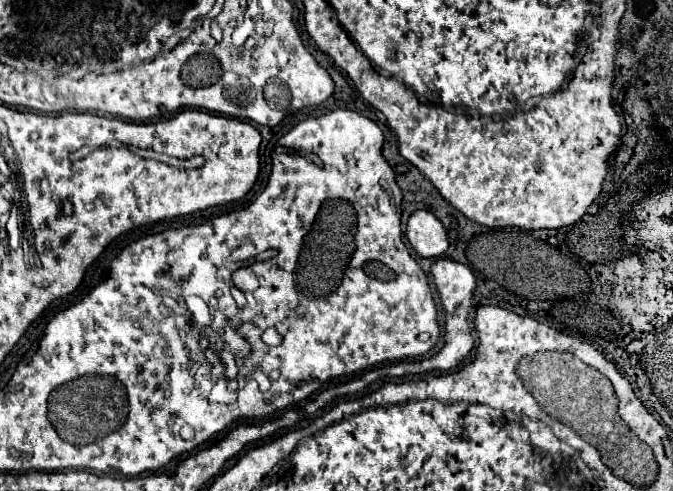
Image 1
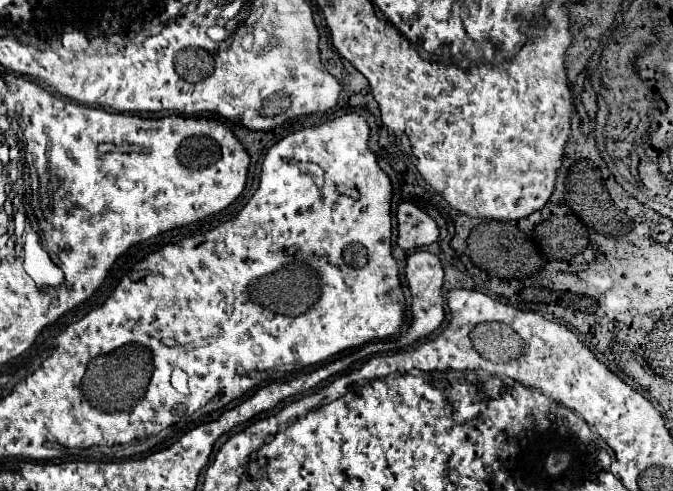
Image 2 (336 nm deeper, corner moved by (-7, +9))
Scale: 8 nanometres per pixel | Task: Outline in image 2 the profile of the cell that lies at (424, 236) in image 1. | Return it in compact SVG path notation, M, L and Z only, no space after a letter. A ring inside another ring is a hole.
M401 202L397 206L397 244L405 252L433 244L437 238L439 228L429 214L413 202Z

